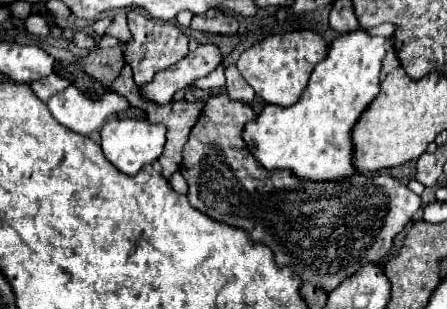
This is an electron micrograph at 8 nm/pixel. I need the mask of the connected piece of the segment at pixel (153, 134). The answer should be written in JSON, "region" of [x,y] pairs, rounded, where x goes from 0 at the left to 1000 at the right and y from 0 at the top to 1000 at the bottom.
{"region":[[[282,382],[282,388],[242,388],[228,408],[228,485],[233,505],[282,570],[300,570],[313,557],[318,537],[340,531],[358,511],[362,485],[367,485],[367,408],[362,401],[336,401],[331,388],[300,388],[300,382]]]}

